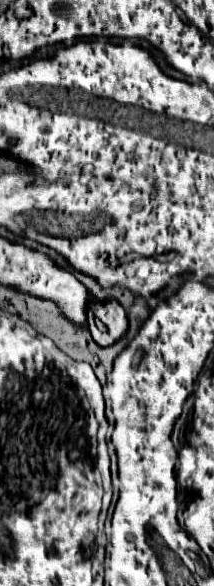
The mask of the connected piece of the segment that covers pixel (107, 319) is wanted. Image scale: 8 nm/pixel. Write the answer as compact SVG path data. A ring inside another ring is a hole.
M88 296L86 316L88 316L88 328L92 332L92 338L100 346L114 344L128 328L126 310L120 306L116 298L100 302L94 296Z

